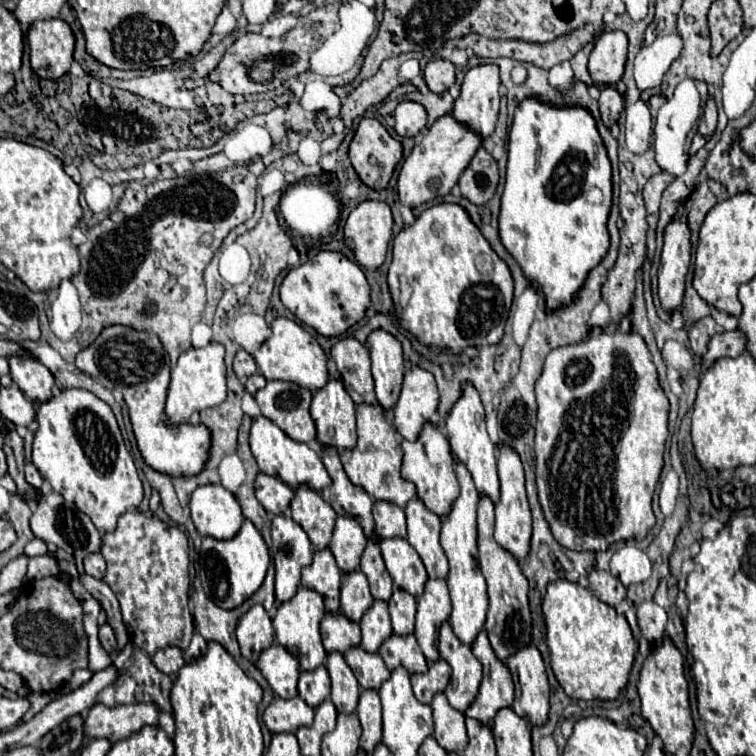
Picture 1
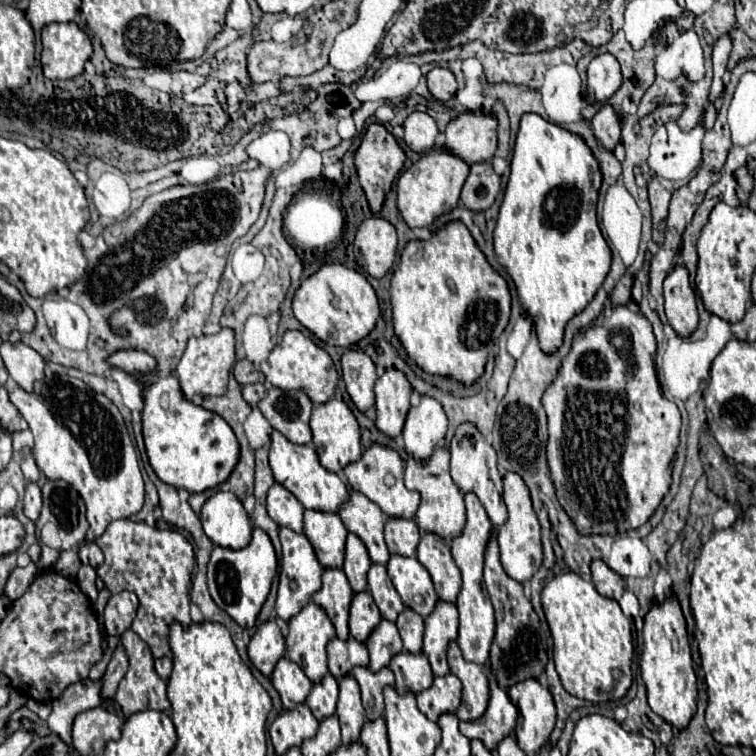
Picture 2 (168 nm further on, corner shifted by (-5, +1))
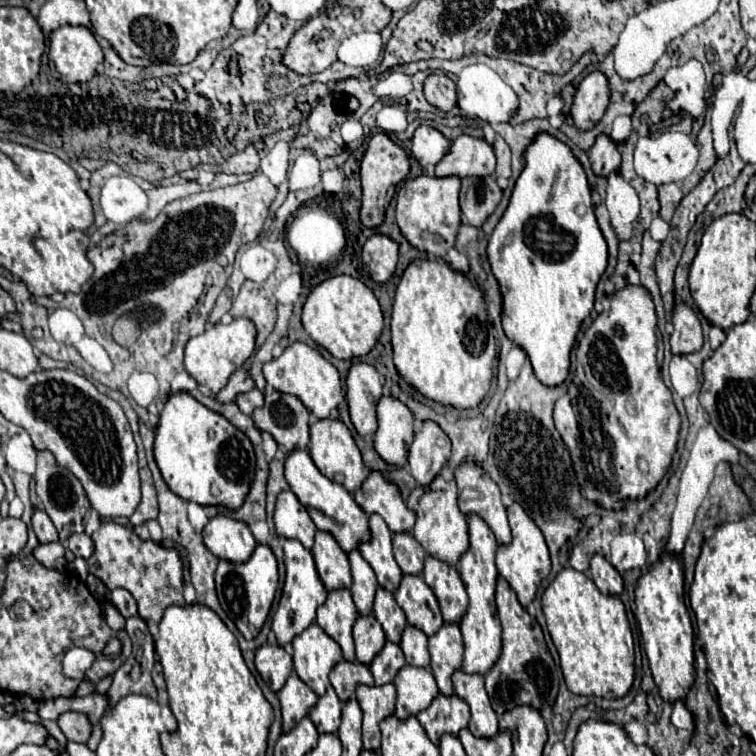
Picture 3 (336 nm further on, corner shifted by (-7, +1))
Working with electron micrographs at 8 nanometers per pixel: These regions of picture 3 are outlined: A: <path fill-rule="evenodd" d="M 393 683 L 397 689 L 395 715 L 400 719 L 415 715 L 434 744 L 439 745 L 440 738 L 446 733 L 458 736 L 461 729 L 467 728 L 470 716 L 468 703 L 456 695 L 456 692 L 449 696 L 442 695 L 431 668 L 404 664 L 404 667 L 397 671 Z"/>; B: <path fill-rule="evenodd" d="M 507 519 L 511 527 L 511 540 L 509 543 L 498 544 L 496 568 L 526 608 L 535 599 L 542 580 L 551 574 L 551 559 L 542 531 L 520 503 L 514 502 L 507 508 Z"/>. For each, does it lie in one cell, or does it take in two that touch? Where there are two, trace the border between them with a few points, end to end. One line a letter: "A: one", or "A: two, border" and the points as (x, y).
A: two, border (440, 694), (427, 705), (415, 715)
B: one

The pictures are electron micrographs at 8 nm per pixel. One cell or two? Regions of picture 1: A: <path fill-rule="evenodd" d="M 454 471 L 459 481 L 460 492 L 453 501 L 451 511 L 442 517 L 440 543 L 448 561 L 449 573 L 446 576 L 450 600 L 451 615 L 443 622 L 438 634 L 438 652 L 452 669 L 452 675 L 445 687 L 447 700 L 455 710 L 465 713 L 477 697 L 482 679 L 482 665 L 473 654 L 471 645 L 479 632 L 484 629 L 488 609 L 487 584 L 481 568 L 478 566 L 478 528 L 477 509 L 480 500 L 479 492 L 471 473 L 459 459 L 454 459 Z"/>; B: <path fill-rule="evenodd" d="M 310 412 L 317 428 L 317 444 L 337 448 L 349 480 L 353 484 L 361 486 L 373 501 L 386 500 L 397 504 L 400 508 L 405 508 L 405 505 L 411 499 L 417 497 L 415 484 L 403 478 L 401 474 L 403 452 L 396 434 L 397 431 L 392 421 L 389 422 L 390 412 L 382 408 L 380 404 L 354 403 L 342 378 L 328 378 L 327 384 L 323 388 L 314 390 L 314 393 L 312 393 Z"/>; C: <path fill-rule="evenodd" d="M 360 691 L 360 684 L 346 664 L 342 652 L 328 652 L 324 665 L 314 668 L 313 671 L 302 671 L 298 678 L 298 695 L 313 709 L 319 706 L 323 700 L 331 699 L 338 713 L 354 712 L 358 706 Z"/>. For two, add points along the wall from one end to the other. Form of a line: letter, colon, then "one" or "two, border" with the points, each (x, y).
A: two, border (448, 621), (454, 634), (462, 642), (470, 646)
B: two, border (356, 403), (356, 442), (352, 447), (339, 451)
C: two, border (325, 664), (330, 681), (330, 698)

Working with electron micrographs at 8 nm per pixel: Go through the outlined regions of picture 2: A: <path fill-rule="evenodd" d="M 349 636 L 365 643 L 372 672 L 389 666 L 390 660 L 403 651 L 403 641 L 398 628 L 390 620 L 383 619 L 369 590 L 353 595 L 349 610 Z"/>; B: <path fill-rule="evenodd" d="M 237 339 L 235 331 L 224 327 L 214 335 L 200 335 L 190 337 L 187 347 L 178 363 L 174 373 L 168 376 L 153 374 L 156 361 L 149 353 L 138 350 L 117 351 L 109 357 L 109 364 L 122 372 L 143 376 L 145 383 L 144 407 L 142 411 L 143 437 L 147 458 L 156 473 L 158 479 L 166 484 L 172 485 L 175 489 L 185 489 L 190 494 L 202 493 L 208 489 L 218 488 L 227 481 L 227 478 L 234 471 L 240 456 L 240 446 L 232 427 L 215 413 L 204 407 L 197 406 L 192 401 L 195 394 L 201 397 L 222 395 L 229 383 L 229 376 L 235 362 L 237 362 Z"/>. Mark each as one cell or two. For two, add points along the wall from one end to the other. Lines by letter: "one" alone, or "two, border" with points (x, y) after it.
A: two, border (382, 617), (366, 637), (365, 642)
B: two, border (175, 372), (182, 393), (191, 400)

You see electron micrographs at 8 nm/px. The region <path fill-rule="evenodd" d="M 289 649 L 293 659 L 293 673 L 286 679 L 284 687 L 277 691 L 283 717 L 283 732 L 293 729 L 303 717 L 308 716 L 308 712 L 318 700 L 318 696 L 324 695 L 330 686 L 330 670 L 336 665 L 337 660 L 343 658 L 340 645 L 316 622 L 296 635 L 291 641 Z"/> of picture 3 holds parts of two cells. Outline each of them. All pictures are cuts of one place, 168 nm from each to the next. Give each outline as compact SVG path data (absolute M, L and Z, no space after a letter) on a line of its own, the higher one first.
M313 622L294 637L289 649L293 659L293 672L311 687L316 695L324 695L330 686L330 670L337 660L343 658L340 645L319 623Z
M295 672L286 679L280 691L277 691L283 717L283 732L293 729L318 700L318 696Z

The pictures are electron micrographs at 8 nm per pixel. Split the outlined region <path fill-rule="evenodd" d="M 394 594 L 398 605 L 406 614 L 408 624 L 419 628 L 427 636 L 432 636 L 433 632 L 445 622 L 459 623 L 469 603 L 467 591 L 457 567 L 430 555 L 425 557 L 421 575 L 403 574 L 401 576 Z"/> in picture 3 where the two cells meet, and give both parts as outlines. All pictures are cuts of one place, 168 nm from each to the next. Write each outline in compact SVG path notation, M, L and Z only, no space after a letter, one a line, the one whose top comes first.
M435 556L425 557L422 578L438 599L444 622L459 623L468 607L468 595L457 567Z
M403 574L394 594L408 624L425 635L432 636L445 623L438 599L421 575Z

